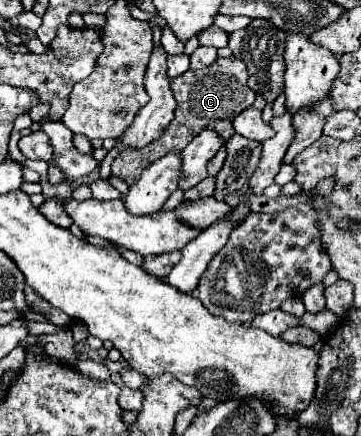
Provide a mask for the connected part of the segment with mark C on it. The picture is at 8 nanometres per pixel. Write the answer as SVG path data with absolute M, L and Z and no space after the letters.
M218 58L212 66L200 68L200 70L188 70L184 76L180 76L184 82L180 88L174 88L174 98L178 102L176 106L176 114L172 118L172 122L166 126L164 134L160 138L156 138L156 142L150 142L144 148L126 148L114 162L112 162L112 172L124 180L128 186L132 182L140 180L142 170L166 156L172 150L184 150L184 146L188 146L192 142L192 138L196 138L196 134L200 134L200 130L204 128L214 128L216 132L220 130L220 136L224 136L224 140L228 140L234 130L232 130L232 120L236 114L240 114L244 108L254 104L254 92L248 88L246 80L248 80L248 70L244 66L244 62L236 60L236 58Z

